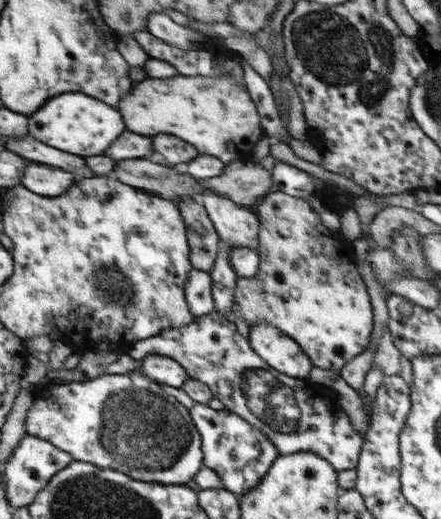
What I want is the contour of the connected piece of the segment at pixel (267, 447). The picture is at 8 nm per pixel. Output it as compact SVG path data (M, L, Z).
M166 386L165 389L189 408L203 438L205 465L220 474L226 490L242 498L244 493L259 486L280 456L280 451L272 443L272 439L235 411L226 408L214 410L207 404L194 400L183 388Z

